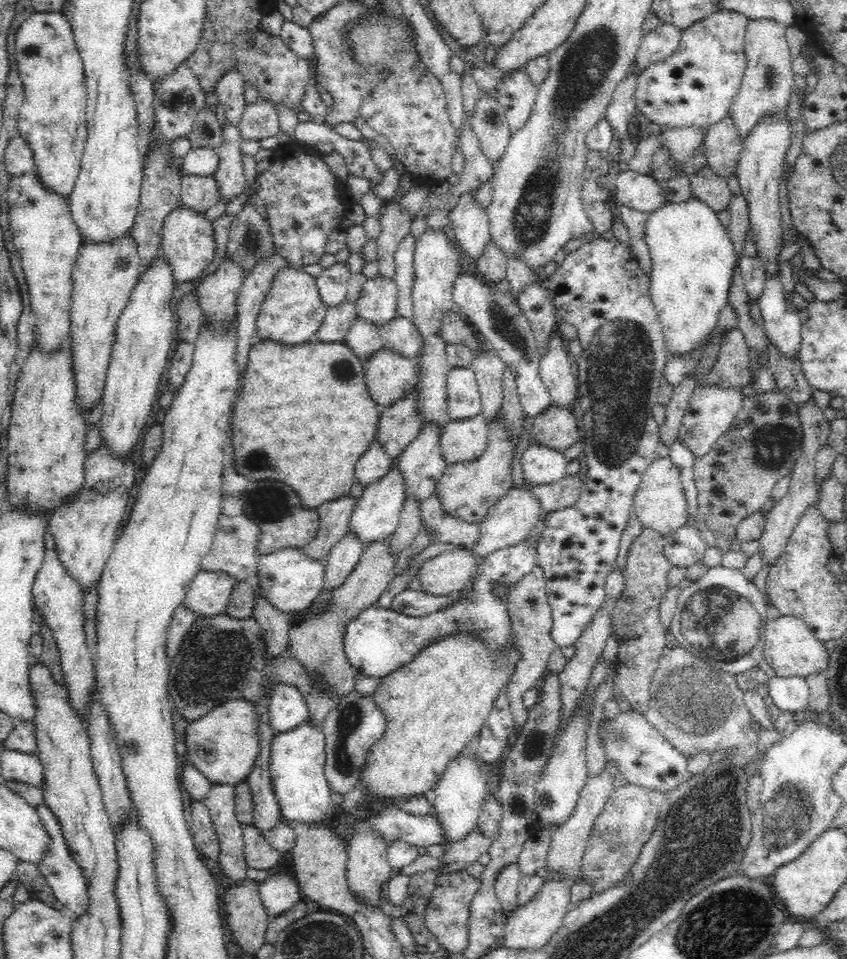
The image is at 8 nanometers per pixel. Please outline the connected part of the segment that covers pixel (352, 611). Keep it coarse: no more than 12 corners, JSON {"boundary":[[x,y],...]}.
{"boundary":[[392,538],[368,544],[325,613],[289,628],[289,649],[333,694],[354,690],[346,622],[396,577]]}

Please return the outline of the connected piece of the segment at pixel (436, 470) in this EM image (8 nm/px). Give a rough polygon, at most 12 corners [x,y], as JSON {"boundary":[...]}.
{"boundary":[[423,422],[399,454],[405,496],[426,500],[447,462],[442,426]]}

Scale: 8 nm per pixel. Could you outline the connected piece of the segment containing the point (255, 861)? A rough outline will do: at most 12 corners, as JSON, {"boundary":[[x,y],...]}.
{"boundary":[[243,825],[243,851],[247,866],[276,869],[285,854],[267,835]]}

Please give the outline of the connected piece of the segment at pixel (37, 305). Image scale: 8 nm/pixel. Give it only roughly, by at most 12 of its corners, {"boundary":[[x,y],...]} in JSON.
{"boundary":[[36,169],[9,180],[35,342],[70,338],[82,235]]}

